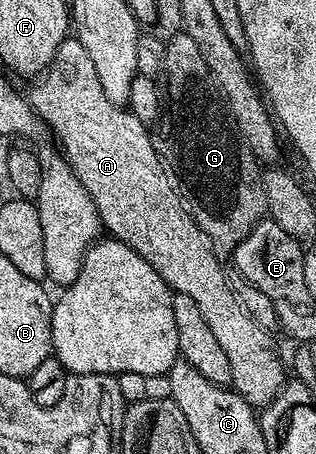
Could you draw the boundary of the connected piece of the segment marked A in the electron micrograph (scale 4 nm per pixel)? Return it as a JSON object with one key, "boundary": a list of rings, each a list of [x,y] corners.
{"boundary":[[[78,37],[64,39],[54,61],[32,83],[35,84],[29,90],[31,107],[47,124],[48,132],[59,138],[57,143],[61,154],[73,169],[77,181],[81,181],[89,197],[93,197],[93,205],[97,205],[99,222],[106,234],[141,253],[141,257],[145,257],[145,261],[157,269],[172,292],[193,297],[197,309],[205,313],[209,330],[217,337],[221,349],[225,349],[225,357],[229,357],[230,386],[249,406],[256,409],[266,407],[275,400],[285,382],[283,359],[271,340],[274,339],[272,332],[261,329],[261,325],[257,325],[257,321],[253,321],[253,317],[241,309],[241,301],[237,301],[233,293],[228,272],[223,272],[219,264],[222,263],[220,256],[213,253],[207,235],[197,225],[184,184],[159,156],[148,124],[137,121],[135,114],[126,106],[109,101],[97,77],[97,68],[93,66],[93,60]]]}

